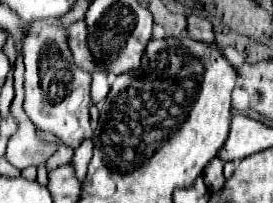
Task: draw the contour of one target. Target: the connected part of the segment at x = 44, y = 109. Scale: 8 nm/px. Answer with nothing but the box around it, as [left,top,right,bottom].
[21,22,93,148]

